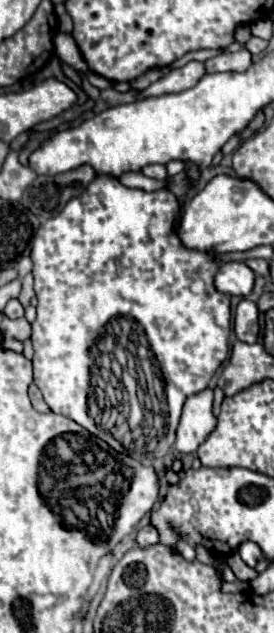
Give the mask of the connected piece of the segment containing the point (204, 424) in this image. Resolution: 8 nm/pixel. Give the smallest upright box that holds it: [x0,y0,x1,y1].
[176,387,216,453]

